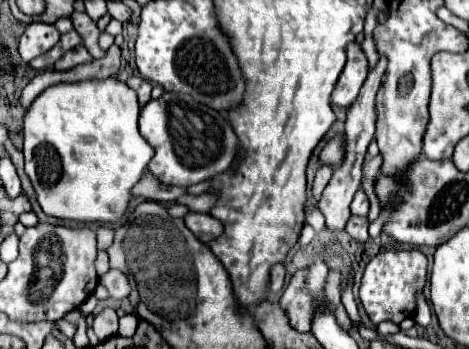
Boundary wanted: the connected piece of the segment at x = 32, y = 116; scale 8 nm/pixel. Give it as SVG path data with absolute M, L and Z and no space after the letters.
M119 79L105 81L85 81L85 83L61 83L49 87L31 103L27 115L23 117L23 155L25 173L37 193L37 201L45 215L77 221L77 223L117 223L131 201L131 189L143 177L151 157L153 147L141 137L137 129L139 103L135 91L131 91Z

